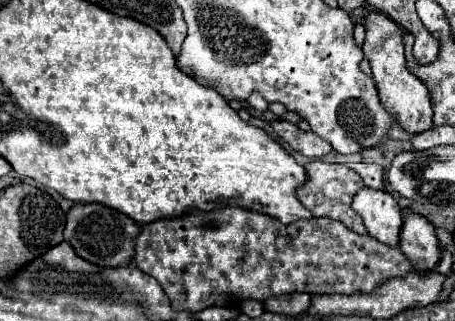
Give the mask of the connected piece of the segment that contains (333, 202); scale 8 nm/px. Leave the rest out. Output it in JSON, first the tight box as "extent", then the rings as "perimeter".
{"extent":[296,161,366,235],"perimeter":[[[308,161],[304,165],[306,169],[306,183],[296,189],[296,197],[298,201],[316,217],[330,217],[330,219],[336,219],[336,221],[342,221],[348,229],[364,235],[366,233],[366,227],[360,219],[360,215],[350,207],[352,203],[352,197],[354,193],[364,185],[362,183],[362,177],[352,171],[352,169],[346,169],[346,167],[340,167],[340,165],[330,165],[330,163],[324,163],[324,161]]]}

